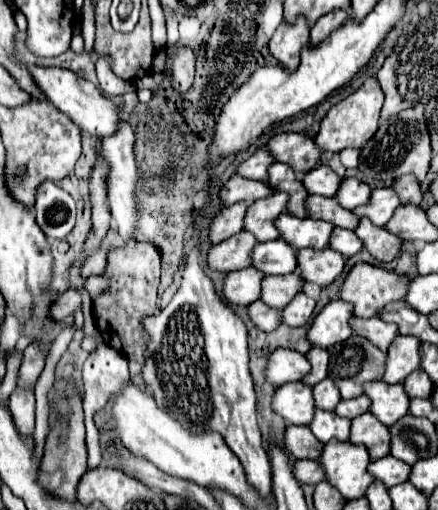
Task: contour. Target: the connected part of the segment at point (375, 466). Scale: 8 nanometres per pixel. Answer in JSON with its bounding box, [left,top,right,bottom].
[369,456,411,488]

